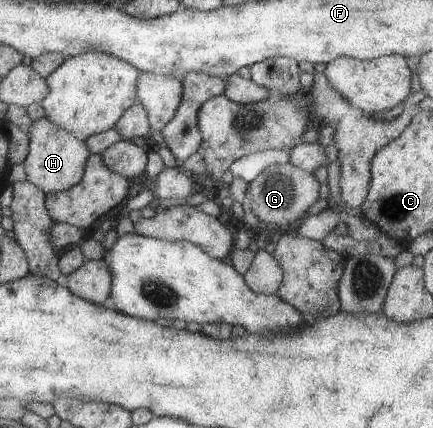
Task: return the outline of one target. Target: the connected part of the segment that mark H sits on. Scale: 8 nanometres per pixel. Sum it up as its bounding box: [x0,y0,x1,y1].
[23,116,90,193]

